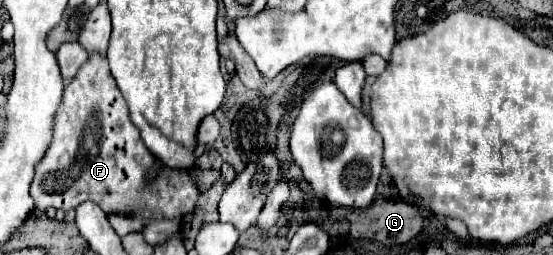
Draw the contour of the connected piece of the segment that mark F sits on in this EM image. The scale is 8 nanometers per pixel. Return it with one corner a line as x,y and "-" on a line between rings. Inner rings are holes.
91,52
87,62
81,64
73,82
63,90
63,100
55,112
51,144
43,154
43,158
39,160
39,164
35,166
35,178
31,182
31,196
35,200
35,208
47,210
49,206
53,206
53,208
71,210
85,200
93,200
103,208
103,212
121,212
121,214
133,212
137,218
145,222
165,220
165,218
181,220
197,204
199,190
195,182
183,170
163,168
157,180
149,184
145,178
149,168
153,168
153,156
151,152
147,152
143,140
139,138
139,130
129,120
127,102
115,86
115,80
109,72
107,58
101,56
99,52

